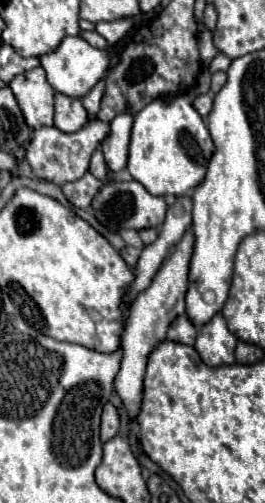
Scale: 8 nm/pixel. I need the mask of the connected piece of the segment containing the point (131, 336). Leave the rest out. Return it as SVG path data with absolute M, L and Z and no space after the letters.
M187 229L183 239L175 245L171 255L163 261L161 269L153 277L151 287L147 287L135 303L129 309L129 321L123 331L121 347L123 347L123 359L121 359L121 369L115 377L115 389L119 397L123 399L125 409L129 411L131 417L137 415L139 405L141 405L141 393L143 393L143 375L145 375L145 365L147 365L147 355L153 351L153 347L165 339L169 323L185 313L185 295L189 289L189 265L191 265L191 255L193 255L193 231Z

